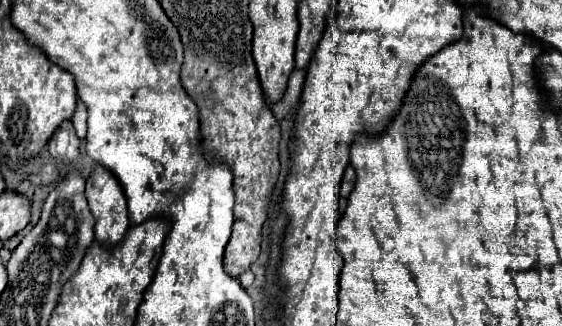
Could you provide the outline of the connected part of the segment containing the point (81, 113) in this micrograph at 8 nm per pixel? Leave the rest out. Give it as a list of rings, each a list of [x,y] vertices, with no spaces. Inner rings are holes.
[[[78,99],[78,103],[76,103],[76,111],[74,111],[74,117],[72,117],[72,123],[74,123],[74,127],[76,127],[76,135],[78,135],[80,139],[84,139],[84,137],[86,137],[86,131],[88,131],[86,119],[88,119],[88,109],[86,109],[86,105]]]

